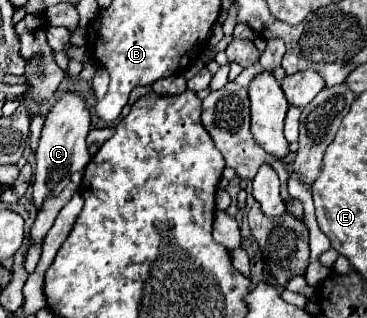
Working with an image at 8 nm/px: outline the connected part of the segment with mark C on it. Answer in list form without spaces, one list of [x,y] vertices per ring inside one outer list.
[[[64,93],[52,107],[36,149],[36,173],[32,183],[32,189],[34,189],[32,201],[36,209],[42,209],[48,197],[56,197],[58,193],[62,193],[62,189],[70,183],[70,173],[84,171],[84,167],[90,163],[92,157],[86,145],[88,131],[90,131],[90,113],[82,97],[76,93]]]

